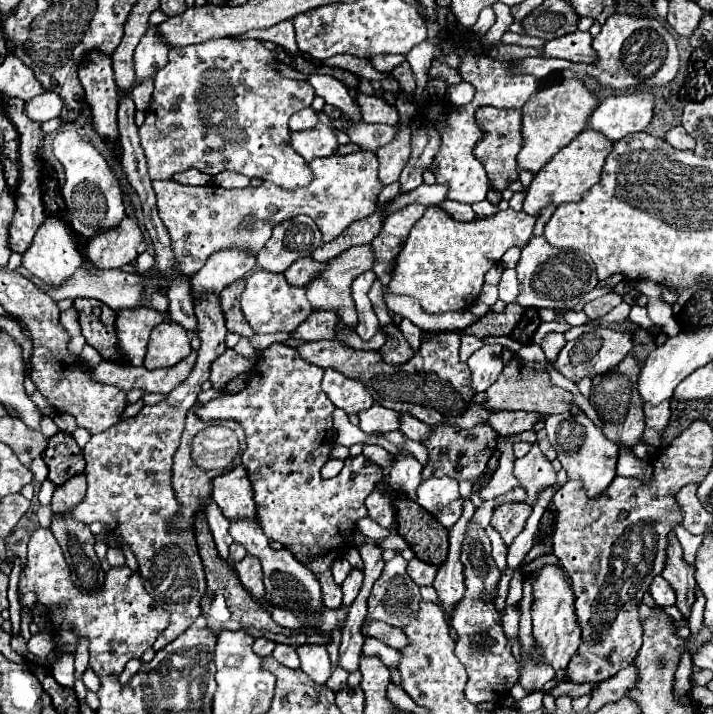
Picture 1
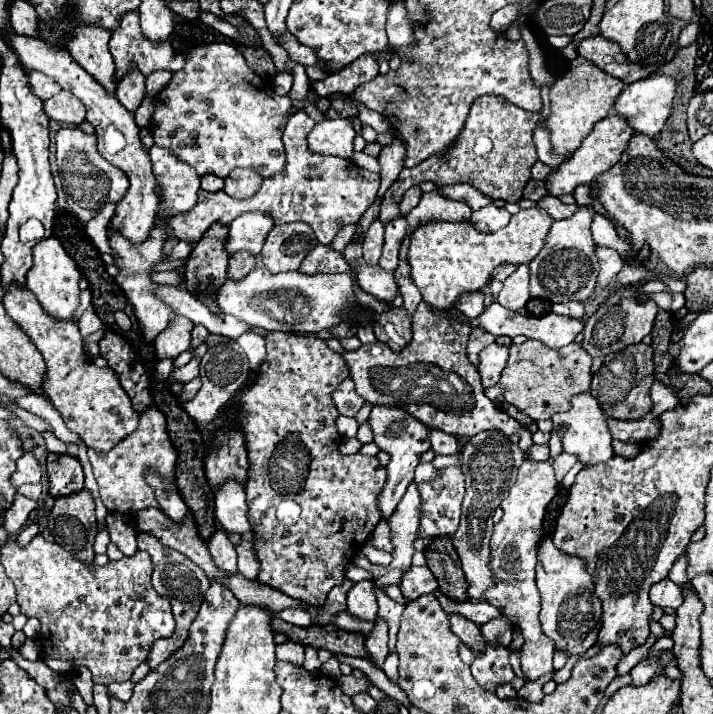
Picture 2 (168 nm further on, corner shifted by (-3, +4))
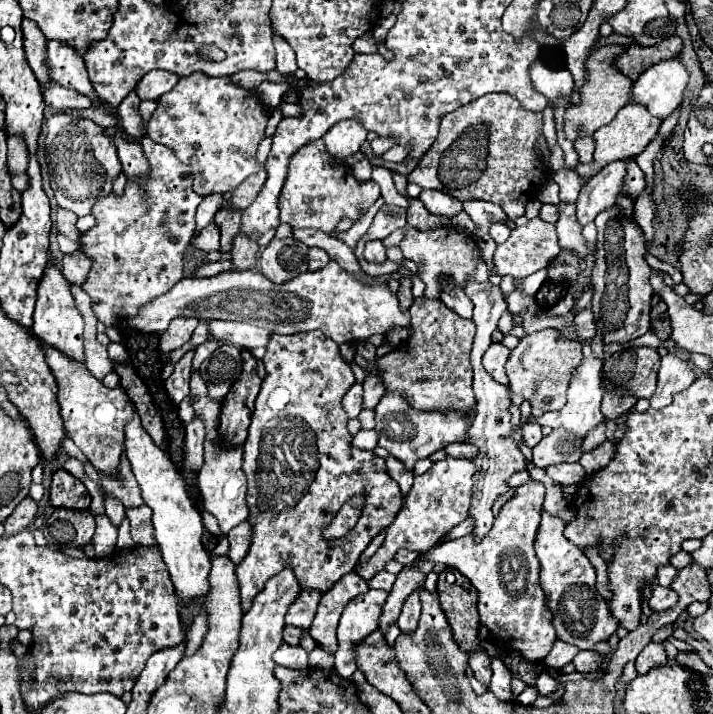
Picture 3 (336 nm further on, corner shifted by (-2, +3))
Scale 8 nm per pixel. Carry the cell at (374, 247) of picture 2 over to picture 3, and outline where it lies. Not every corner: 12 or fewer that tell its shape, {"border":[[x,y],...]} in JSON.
{"border":[[380,240],[366,244],[364,258],[368,262],[384,262],[386,248]]}

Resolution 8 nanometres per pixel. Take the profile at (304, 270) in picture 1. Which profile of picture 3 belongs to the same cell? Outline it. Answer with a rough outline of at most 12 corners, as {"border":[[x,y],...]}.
{"border":[[310,248],[310,270],[324,268],[330,258],[320,248]]}

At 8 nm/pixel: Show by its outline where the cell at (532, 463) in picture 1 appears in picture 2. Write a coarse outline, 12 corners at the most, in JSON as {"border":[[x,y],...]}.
{"border":[[525,459],[491,537],[487,601],[521,627],[527,681],[553,673],[535,563],[549,461]]}

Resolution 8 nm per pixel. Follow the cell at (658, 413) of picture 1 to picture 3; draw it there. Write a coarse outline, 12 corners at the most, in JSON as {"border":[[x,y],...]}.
{"border":[[674,352],[662,356],[650,408],[672,402],[696,380],[690,362]]}

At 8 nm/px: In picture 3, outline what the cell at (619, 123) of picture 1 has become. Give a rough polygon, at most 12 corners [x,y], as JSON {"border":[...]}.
{"border":[[680,56],[650,66],[632,102],[668,118],[688,86]]}

